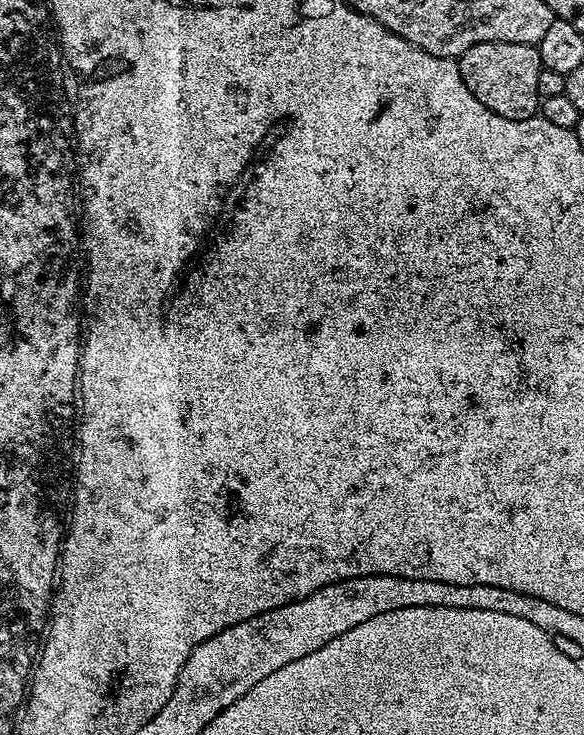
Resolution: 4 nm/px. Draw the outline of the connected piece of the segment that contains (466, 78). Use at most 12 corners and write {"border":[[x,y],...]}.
{"border":[[482,42],[458,57],[466,90],[511,120],[539,113],[539,47]]}

